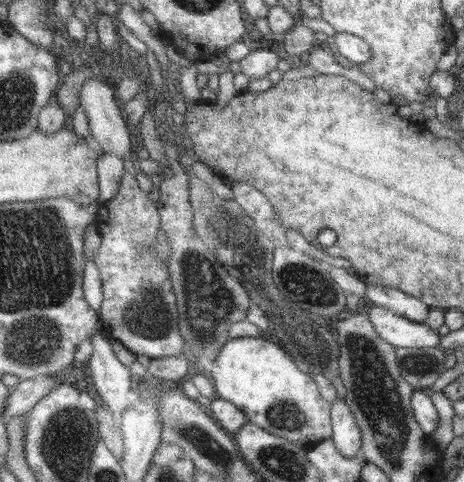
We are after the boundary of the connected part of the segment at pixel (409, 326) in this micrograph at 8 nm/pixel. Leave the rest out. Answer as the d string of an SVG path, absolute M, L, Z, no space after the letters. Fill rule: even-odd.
M377 306L369 310L368 320L379 337L395 348L438 347L439 334L425 323L412 322Z

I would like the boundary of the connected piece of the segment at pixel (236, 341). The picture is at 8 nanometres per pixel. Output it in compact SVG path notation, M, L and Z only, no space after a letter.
M250 336L228 339L206 375L214 382L217 397L241 410L256 427L307 448L331 436L332 403L319 395L311 375L299 371L291 355L275 340Z

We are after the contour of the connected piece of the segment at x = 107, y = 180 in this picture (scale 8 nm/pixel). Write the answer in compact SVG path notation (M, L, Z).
M102 152L95 162L98 171L98 188L100 202L107 202L117 194L119 188L119 178L123 174L123 161L113 154Z

